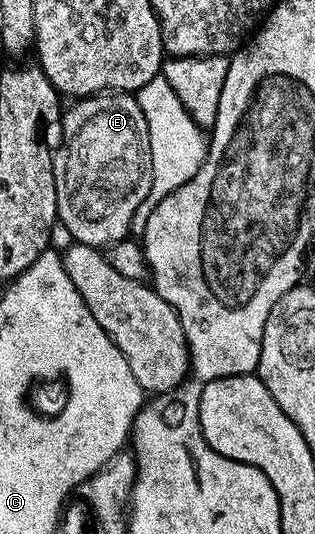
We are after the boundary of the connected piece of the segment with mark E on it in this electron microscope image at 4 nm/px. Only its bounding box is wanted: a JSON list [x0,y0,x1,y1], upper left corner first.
[52,92,152,248]

